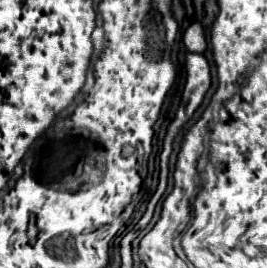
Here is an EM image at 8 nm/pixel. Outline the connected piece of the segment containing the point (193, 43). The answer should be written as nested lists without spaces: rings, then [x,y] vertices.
[[[192,23],[185,29],[183,43],[188,52],[202,54],[206,50],[206,34],[200,23]]]

